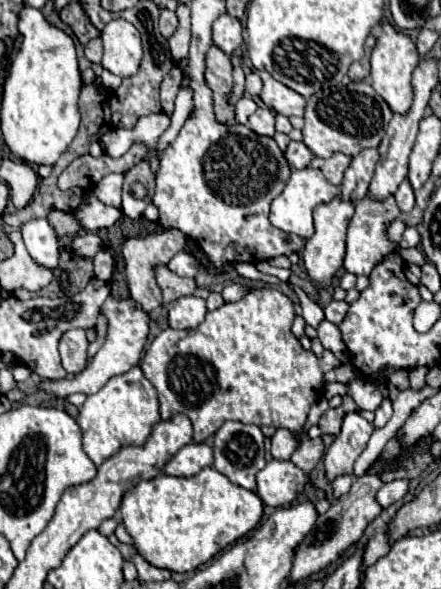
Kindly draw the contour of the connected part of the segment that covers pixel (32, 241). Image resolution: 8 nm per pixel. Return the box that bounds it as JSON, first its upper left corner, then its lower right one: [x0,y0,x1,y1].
[22,219,58,269]

